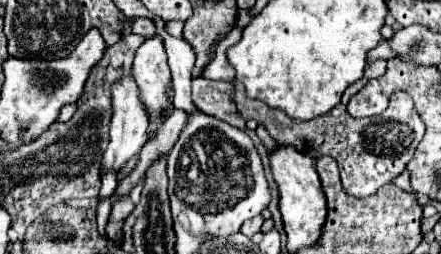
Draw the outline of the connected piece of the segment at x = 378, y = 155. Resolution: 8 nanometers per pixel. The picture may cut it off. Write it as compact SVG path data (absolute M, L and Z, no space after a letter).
M375 60L371 66L365 68L363 78L345 90L343 100L339 102L339 106L335 106L335 110L331 110L331 114L323 114L323 116L307 120L307 122L295 122L291 118L283 118L283 116L279 116L279 110L267 108L259 100L247 98L243 94L243 86L239 86L239 82L235 84L235 104L237 104L237 110L243 116L243 120L257 120L261 126L265 126L265 130L275 138L277 144L291 146L311 158L321 158L325 154L333 156L341 170L343 190L349 196L367 198L367 196L375 194L383 184L393 182L407 168L417 144L421 142L421 138L425 134L425 126L423 126L421 118L413 110L413 100L405 92L395 92L391 96L387 110L377 116L353 118L347 112L347 102L351 100L351 96L355 92L359 92L369 80L383 76L385 70L387 70L387 62Z

